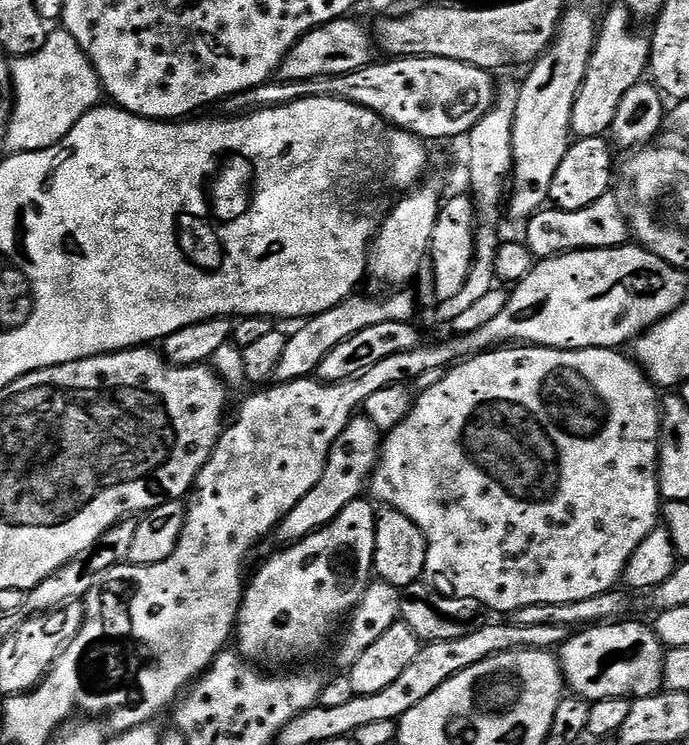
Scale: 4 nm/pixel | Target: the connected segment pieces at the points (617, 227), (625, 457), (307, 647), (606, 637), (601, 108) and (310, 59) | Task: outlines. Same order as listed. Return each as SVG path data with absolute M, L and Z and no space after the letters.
M609 194L598 198L582 210L562 210L555 206L541 210L527 221L523 239L533 257L561 256L563 252L580 252L583 248L619 248L630 240L625 209Z
M497 346L479 356L469 356L459 364L448 369L446 378L438 386L430 386L430 390L419 393L408 416L392 432L383 437L380 450L380 460L376 471L372 473L370 492L381 501L381 505L398 510L422 530L428 543L428 568L432 572L432 584L444 596L457 596L460 600L473 600L476 604L485 604L496 612L515 614L526 606L542 606L543 604L565 604L566 602L583 602L585 598L594 598L594 594L613 591L623 581L624 571L630 558L638 546L656 529L662 520L662 497L660 495L660 445L662 443L662 396L657 385L653 384L638 367L635 359L623 356L623 351L614 348L580 348L576 352L567 352L565 348L537 348L535 346L520 346L517 352L512 346Z
M361 498L350 502L350 506L346 506L346 510L342 510L342 514L338 514L338 518L334 518L334 522L330 522L325 528L318 529L314 534L310 534L305 540L297 540L295 544L281 547L281 552L276 552L257 572L256 577L251 577L250 583L245 587L244 598L240 605L240 614L238 617L238 640L240 636L239 647L242 649L243 655L248 658L255 658L257 661L268 660L292 660L295 656L304 656L307 652L312 652L324 640L324 631L335 622L336 619L347 617L352 609L356 607L360 600L360 595L365 592L369 584L374 580L374 554L376 547L374 546L374 534L376 533L376 513L375 507L371 508L367 504L367 499Z
M636 620L605 622L585 627L577 631L558 649L560 668L564 671L564 683L575 695L583 696L589 702L606 698L632 700L642 696L652 696L661 691L664 676L665 647L656 637L655 627L639 624Z
M627 7L624 8L612 8L608 13L605 14L604 20L602 16L602 23L598 28L598 35L596 37L596 44L592 47L592 57L590 62L586 66L586 78L582 78L582 86L578 90L578 98L574 98L574 110L572 111L572 135L576 140L582 138L594 138L595 136L604 136L605 134L611 133L612 123L614 122L614 114L618 111L618 106L622 103L622 94L626 94L626 90L630 90L636 84L641 83L645 79L646 73L650 68L650 61L652 58L652 42L647 35L644 36L640 32L635 32L632 29L634 25L634 17Z
M352 19L335 20L320 28L310 30L310 34L303 36L280 63L279 79L313 80L319 76L341 76L373 63L373 33L369 29L367 32L358 21Z

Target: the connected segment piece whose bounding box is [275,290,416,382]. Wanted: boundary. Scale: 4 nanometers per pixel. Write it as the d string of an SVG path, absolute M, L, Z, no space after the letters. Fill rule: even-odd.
M392 290L383 300L380 296L360 296L353 294L347 296L336 308L326 310L322 314L311 317L295 333L288 337L286 354L282 356L282 362L278 362L275 379L283 382L286 380L306 380L315 373L316 368L346 338L354 334L362 334L369 326L378 326L378 322L409 322L416 312L416 296L412 290ZM308 324L308 325L307 325Z

